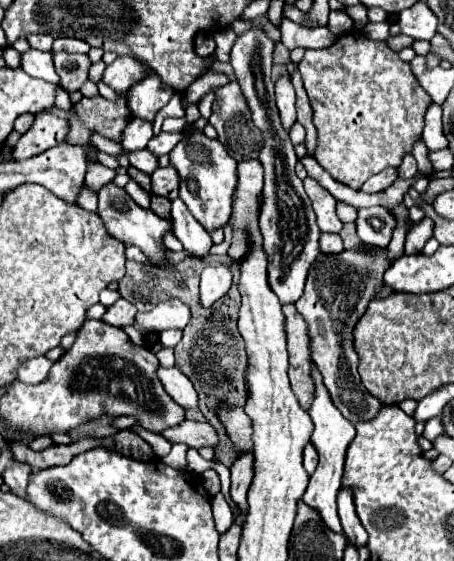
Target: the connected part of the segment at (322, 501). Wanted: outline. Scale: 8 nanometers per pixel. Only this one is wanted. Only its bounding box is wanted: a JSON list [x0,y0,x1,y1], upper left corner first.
[302,369,354,533]

